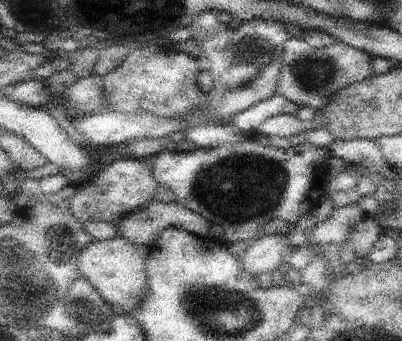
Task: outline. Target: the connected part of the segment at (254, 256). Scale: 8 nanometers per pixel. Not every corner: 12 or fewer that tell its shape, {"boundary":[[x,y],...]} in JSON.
{"boundary":[[289,234],[265,235],[239,258],[258,277],[286,267]]}

